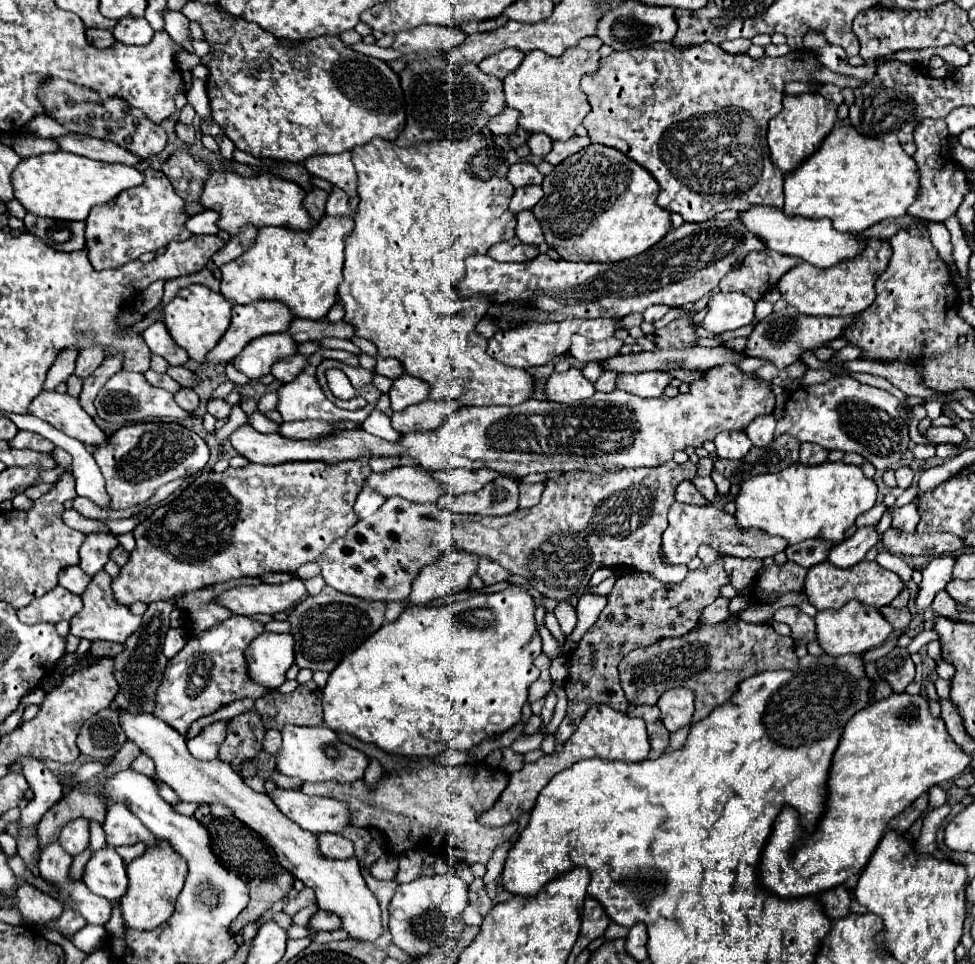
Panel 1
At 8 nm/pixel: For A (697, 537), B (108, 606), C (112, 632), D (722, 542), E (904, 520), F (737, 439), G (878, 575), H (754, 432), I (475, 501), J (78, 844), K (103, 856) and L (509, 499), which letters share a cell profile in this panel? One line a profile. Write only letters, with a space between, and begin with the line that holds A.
A D
B C
E
F
G
H
I L
J
K

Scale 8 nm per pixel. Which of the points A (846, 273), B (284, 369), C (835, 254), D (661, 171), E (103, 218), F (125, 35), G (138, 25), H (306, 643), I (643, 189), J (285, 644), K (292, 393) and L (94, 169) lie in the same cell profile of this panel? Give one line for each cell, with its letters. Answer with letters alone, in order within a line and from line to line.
A
B
C
D
E
F G
H
I
J
K
L

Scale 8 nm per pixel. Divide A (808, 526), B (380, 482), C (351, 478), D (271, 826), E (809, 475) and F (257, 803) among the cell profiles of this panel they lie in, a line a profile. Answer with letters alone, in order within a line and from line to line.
A E
B
C
D F

